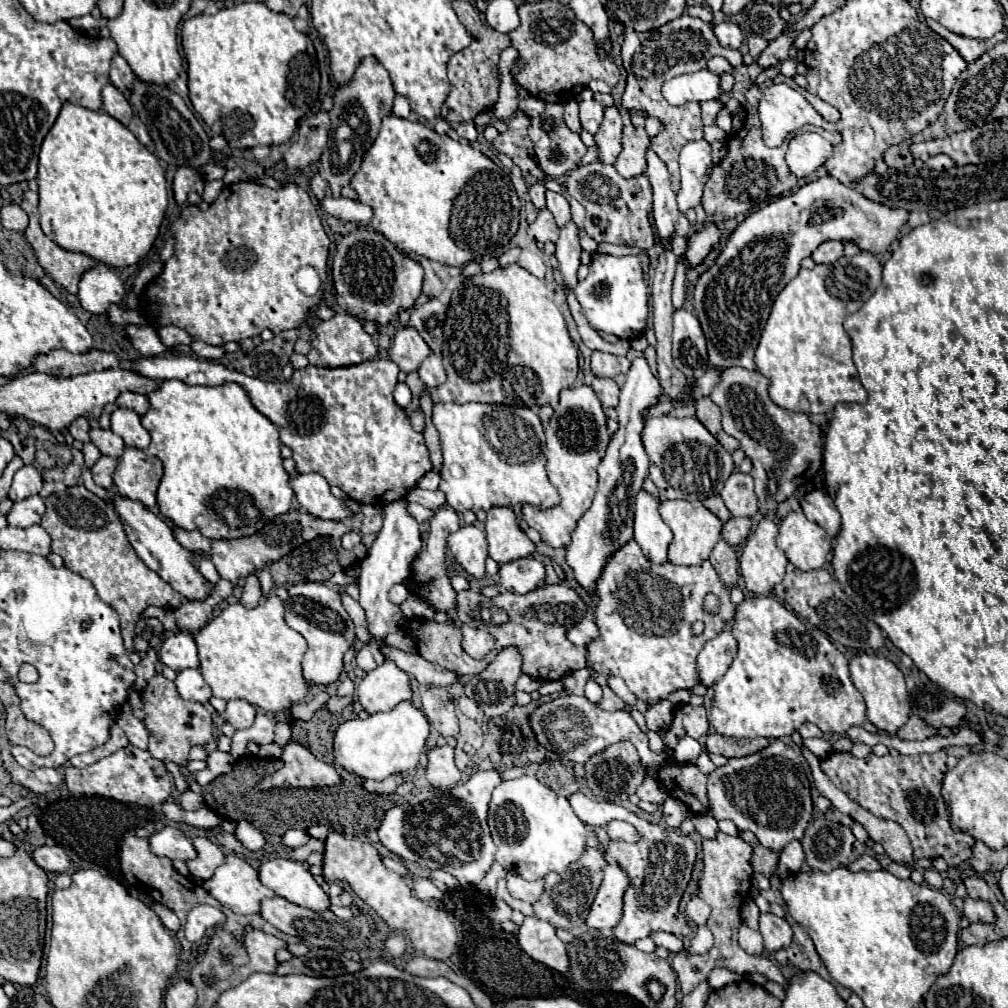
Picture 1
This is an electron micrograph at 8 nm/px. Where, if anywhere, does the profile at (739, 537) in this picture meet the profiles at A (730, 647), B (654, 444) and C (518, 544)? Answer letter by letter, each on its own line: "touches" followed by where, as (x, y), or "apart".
A: apart
B: apart
C: apart

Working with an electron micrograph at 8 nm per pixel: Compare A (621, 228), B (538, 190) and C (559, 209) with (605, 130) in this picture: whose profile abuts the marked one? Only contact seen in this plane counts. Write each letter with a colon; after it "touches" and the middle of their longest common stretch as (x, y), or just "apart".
A: touches (605, 162)
B: apart
C: apart

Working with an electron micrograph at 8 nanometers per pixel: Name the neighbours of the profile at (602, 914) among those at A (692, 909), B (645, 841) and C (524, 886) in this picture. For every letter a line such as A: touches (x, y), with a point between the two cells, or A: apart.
A: apart
B: touches (623, 892)
C: apart

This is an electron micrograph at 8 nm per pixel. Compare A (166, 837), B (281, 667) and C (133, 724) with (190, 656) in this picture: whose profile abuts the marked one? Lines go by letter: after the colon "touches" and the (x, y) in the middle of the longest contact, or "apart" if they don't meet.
A: apart
B: touches (197, 650)
C: apart

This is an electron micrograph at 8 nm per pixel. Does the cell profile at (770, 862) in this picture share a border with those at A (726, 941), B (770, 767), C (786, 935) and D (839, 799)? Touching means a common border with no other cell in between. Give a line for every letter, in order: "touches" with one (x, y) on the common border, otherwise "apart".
A: touches (750, 859)
B: touches (767, 848)
C: apart
D: apart

